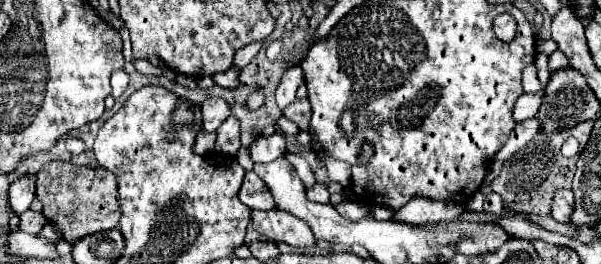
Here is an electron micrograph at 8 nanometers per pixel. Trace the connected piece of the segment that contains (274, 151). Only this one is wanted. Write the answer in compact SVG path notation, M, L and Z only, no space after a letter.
M275 132L271 136L259 136L249 146L249 154L251 154L253 162L273 162L273 160L281 158L283 152L285 152L285 138L279 132Z

